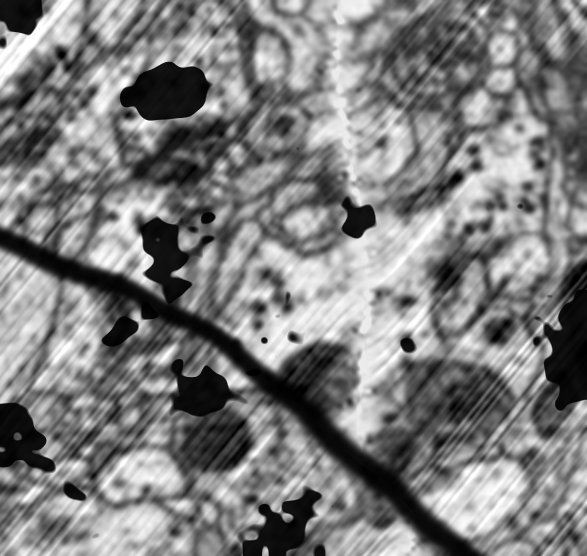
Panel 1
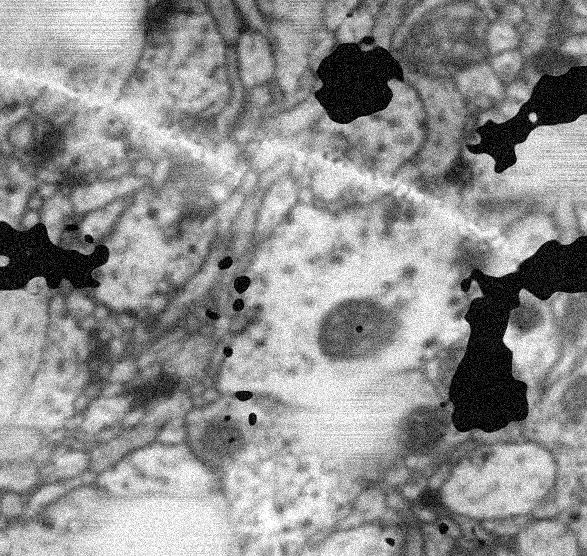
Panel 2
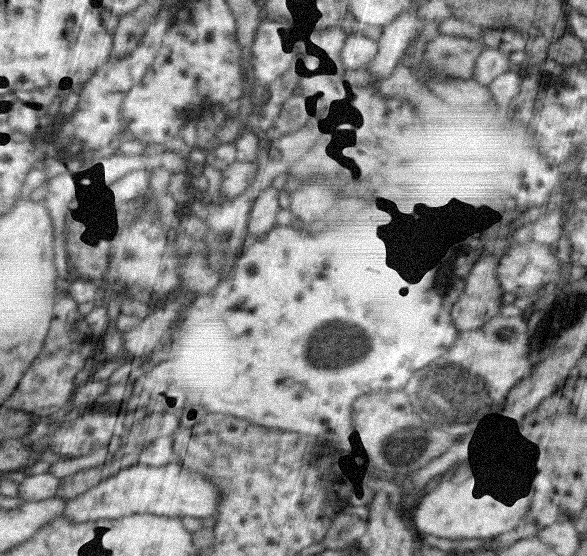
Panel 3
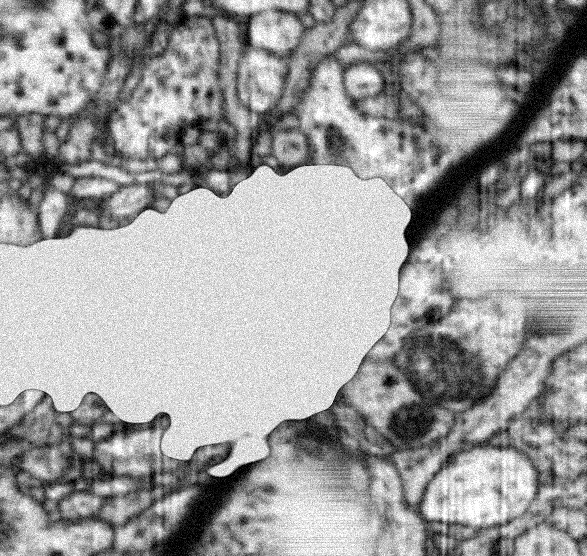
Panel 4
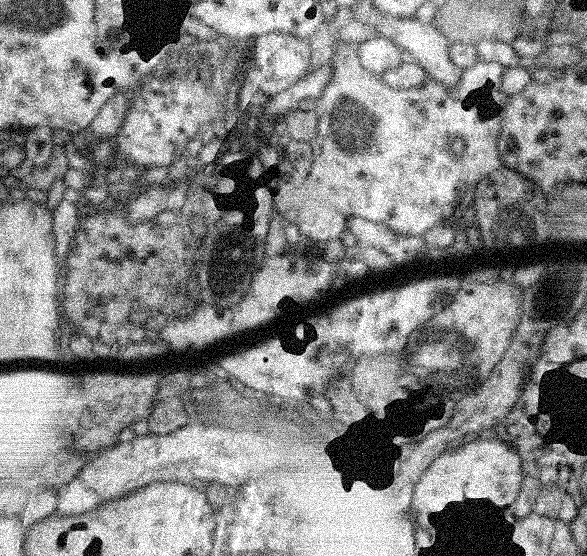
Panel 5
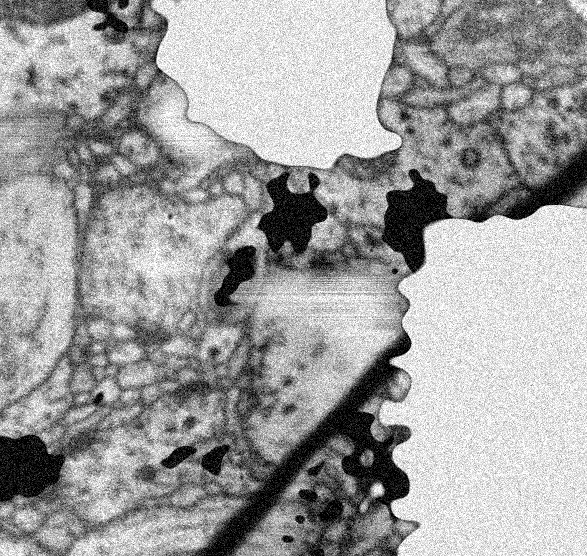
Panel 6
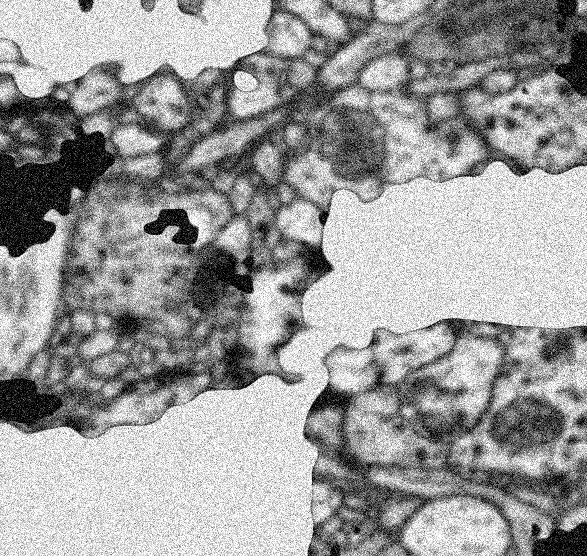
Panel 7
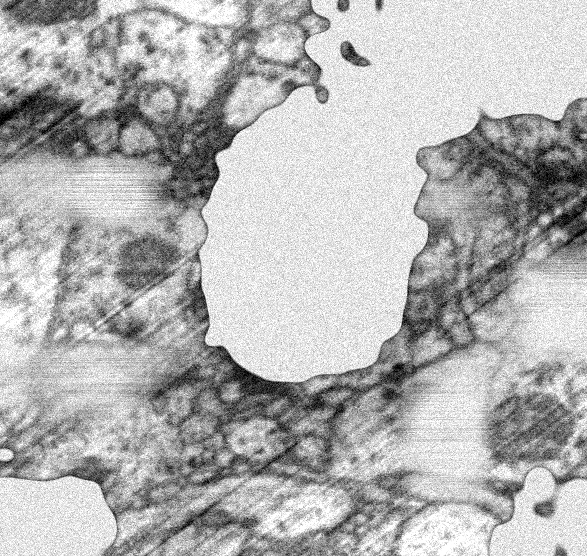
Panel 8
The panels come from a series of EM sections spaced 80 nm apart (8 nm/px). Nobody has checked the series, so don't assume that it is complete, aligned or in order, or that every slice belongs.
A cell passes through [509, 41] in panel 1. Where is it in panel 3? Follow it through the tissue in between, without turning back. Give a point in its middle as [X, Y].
[492, 62]

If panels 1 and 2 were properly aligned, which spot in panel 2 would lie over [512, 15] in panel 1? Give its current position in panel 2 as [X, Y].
[517, 0]

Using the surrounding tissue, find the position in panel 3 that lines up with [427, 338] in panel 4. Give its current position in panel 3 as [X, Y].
[434, 370]

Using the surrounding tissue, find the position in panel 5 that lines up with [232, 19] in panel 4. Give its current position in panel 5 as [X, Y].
[241, 34]

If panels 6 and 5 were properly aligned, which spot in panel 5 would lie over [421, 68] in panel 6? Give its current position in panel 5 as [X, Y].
[417, 48]

